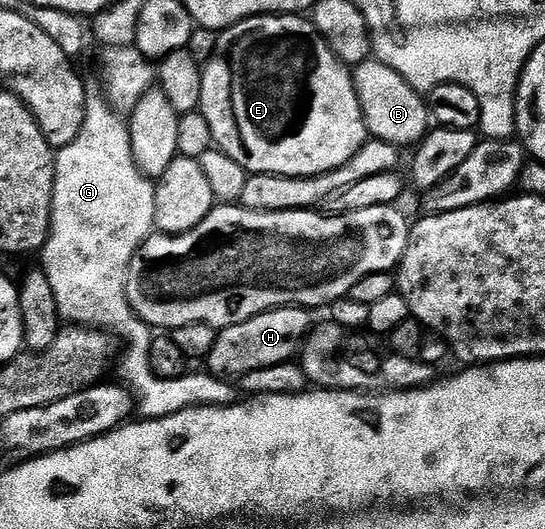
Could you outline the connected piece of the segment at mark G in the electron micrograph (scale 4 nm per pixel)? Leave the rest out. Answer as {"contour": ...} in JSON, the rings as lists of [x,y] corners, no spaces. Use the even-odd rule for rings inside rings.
{"contour":[[[89,83],[86,84],[85,87],[85,118],[83,119],[83,127],[79,131],[79,135],[75,135],[75,139],[71,144],[67,147],[63,147],[55,157],[55,164],[57,170],[55,171],[55,187],[53,188],[53,210],[51,211],[51,223],[49,224],[49,238],[47,239],[47,243],[45,244],[45,248],[40,250],[39,258],[41,257],[41,261],[39,261],[40,268],[45,270],[45,274],[47,275],[47,279],[51,282],[51,291],[55,291],[55,303],[59,307],[59,315],[61,316],[62,322],[65,323],[72,323],[75,325],[84,325],[86,327],[92,327],[94,329],[103,329],[108,331],[114,338],[120,339],[122,337],[125,340],[125,354],[121,357],[121,377],[120,380],[124,382],[126,386],[131,390],[134,398],[135,398],[135,409],[138,414],[142,418],[145,419],[152,419],[155,417],[166,417],[167,415],[175,415],[179,411],[183,411],[184,409],[190,409],[191,407],[195,407],[196,405],[235,405],[238,404],[239,401],[239,389],[236,384],[232,380],[229,379],[218,379],[216,376],[213,375],[204,375],[205,377],[200,377],[199,374],[190,372],[188,375],[181,378],[180,381],[176,383],[170,383],[167,379],[159,379],[154,373],[151,371],[151,359],[149,358],[149,348],[151,347],[151,343],[153,342],[153,338],[155,336],[154,330],[150,328],[150,326],[146,325],[144,321],[141,320],[140,317],[137,316],[137,313],[131,306],[129,306],[129,300],[127,299],[127,291],[125,290],[125,284],[127,283],[127,271],[129,270],[129,264],[131,263],[131,259],[135,255],[135,251],[137,248],[144,243],[145,240],[149,238],[149,234],[154,232],[157,220],[155,219],[155,207],[157,206],[157,191],[154,185],[154,182],[150,180],[150,178],[146,177],[144,173],[142,173],[141,168],[137,166],[135,163],[135,159],[133,158],[133,152],[131,151],[131,135],[129,134],[129,127],[126,121],[126,118],[122,116],[121,113],[116,111],[106,100],[105,94],[102,90],[102,86],[100,84]]]}

